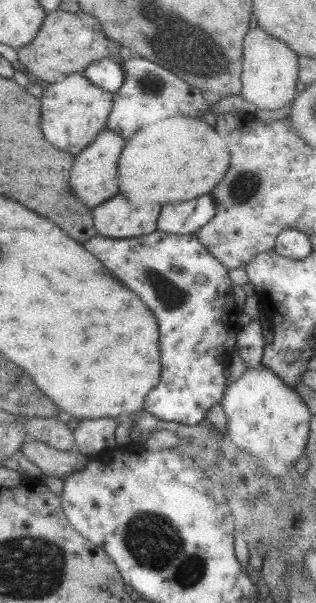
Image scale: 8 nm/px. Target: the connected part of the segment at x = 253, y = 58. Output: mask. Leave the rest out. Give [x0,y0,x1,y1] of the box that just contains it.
[240,27,299,111]

